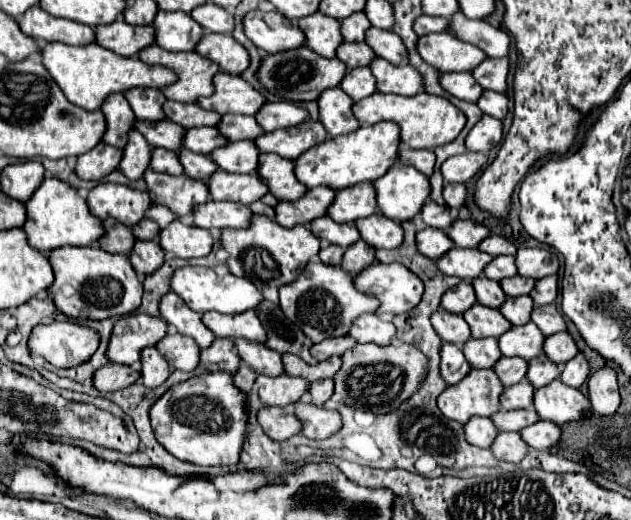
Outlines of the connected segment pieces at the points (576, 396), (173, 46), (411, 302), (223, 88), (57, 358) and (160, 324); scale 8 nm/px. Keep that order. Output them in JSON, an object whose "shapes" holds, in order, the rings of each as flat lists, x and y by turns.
{"shapes":[[[556,380,536,390,534,408,542,420,562,426,590,414,590,400,578,388,564,386,560,380]],[[158,12,154,20,156,28,156,44,170,52,192,52,202,38,204,28,190,16,182,12,166,14]],[[372,264,354,278,358,290,380,300,378,312,404,314,418,306,424,294,424,282,400,264]],[[220,72,214,76,216,92,208,98,200,98,200,106,206,110,216,110,218,114,248,114,254,116,266,102,266,98,250,86,242,76,232,76]],[[54,320,48,326,36,326,30,336,30,352,44,356,56,368,74,368,88,362,100,346,100,334,88,326,80,326,68,320]],[[148,314,122,316,112,332,108,358,116,364,138,364,140,352,166,336,166,322]]]}

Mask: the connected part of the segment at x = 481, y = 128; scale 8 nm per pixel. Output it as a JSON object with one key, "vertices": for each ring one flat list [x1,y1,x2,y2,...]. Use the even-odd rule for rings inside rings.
{"vertices":[[482,116,482,120,470,130,466,138,466,148,472,152,490,152,502,140,502,122,492,116]]}

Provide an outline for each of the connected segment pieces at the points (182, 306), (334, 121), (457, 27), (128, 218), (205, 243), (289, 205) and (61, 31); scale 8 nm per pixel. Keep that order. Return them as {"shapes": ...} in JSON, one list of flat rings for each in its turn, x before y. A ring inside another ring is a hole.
{"shapes":[[[174,292,166,294,160,302,160,312,162,312,162,318,168,320,168,324,174,324,180,334,194,338,200,348,208,348,214,342,216,336,212,334,210,328,204,326,202,314,190,310,186,302,178,298,178,294]],[[340,88,324,90,322,96,318,98,318,104,320,104,320,120,328,130,328,136,336,138,358,130,360,122,352,114,354,102]],[[462,12,452,16,450,26,452,26,452,34,456,34,464,42,470,42,470,44,478,46,490,58,508,56,510,36,504,30,494,28,492,24,488,24,484,20,470,20]],[[98,184,88,194,88,208,96,218,114,218,126,226,138,224,150,206,148,192,138,192,124,184]],[[174,220,160,232,160,246,164,252,170,252,178,258,202,258,212,250,212,236,208,230,198,226,186,226,180,220]],[[326,186,310,188,296,202,280,202,276,206,276,222,286,228,292,228,298,224,310,224,312,220,328,214,328,206,334,202,334,198,336,198,336,192,326,190]],[[42,8,28,10,20,18,20,28,24,34,44,42,64,42,64,44,78,44,78,46,96,42,96,32,92,26,50,16]]]}

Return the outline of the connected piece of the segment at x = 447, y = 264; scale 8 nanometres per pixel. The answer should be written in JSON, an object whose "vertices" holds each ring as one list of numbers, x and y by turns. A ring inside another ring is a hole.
{"vertices":[[452,248,436,264,446,276,456,276,462,280,474,280,482,276,482,270,492,262,492,256,476,248]]}

